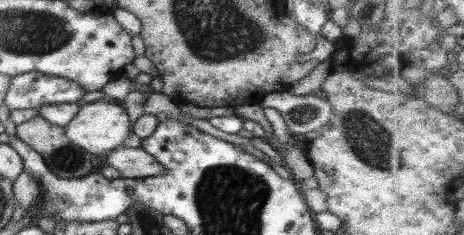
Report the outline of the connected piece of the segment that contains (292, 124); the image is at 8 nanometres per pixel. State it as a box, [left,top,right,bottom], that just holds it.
[258,92,333,134]

